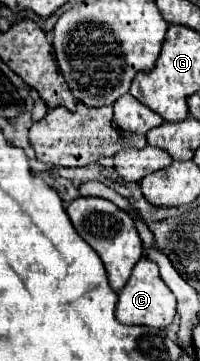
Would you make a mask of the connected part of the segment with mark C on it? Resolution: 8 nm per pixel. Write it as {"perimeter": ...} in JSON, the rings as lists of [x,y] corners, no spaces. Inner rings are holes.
{"perimeter":[[[142,258],[134,266],[128,284],[118,294],[116,318],[122,324],[130,324],[130,326],[144,324],[144,326],[152,326],[152,328],[166,328],[174,320],[174,314],[176,314],[176,298],[172,298],[172,292],[168,290],[168,286],[164,286],[164,282],[158,274],[158,266],[154,262],[148,262],[146,258]]]}

